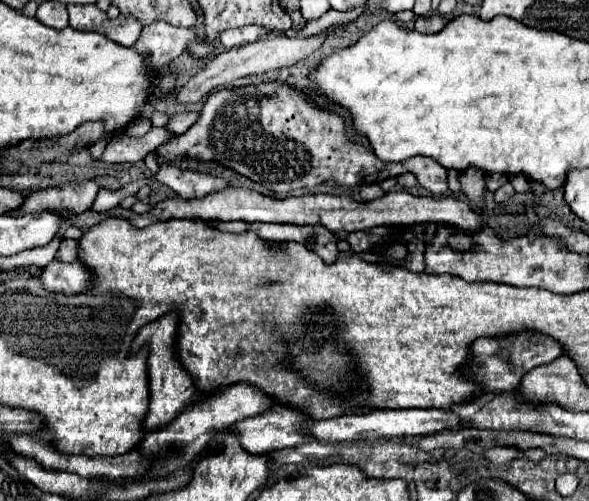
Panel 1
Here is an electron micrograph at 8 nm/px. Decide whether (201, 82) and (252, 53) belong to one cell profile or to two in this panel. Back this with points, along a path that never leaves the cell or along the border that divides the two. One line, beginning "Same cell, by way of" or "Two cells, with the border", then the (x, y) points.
Same cell, by way of (223, 60)

